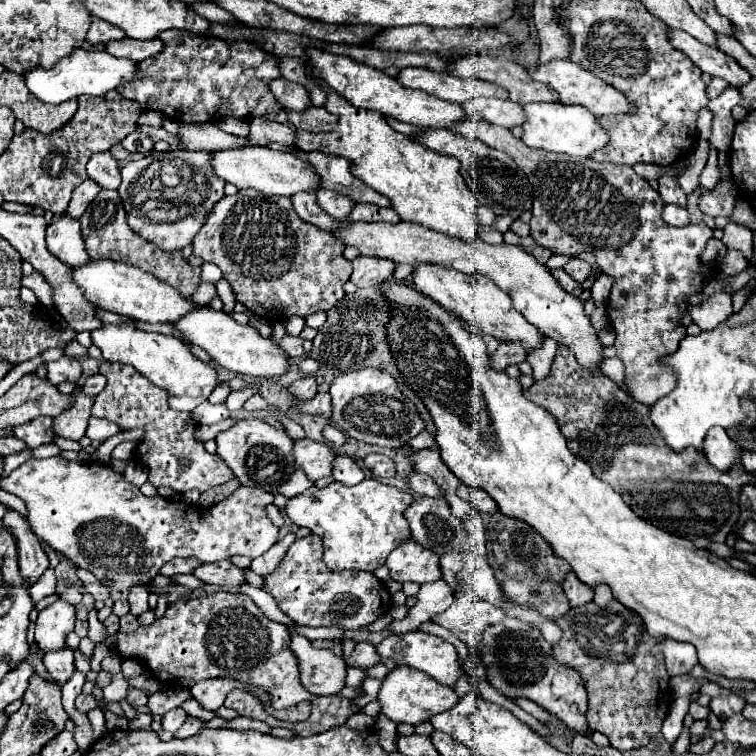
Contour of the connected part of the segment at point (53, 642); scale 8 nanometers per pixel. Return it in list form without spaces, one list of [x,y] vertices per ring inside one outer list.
[[[58,599],[38,613],[36,645],[42,651],[58,651],[66,647],[66,635],[74,629],[74,605]]]

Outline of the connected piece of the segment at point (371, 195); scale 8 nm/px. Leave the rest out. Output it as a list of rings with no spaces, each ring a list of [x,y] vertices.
[[[294,147],[290,151],[292,155],[306,161],[320,177],[320,187],[338,191],[342,195],[348,195],[356,203],[374,203],[380,207],[390,207],[390,201],[366,187],[358,177],[352,175],[352,163],[338,155],[326,155],[322,151],[302,151]]]

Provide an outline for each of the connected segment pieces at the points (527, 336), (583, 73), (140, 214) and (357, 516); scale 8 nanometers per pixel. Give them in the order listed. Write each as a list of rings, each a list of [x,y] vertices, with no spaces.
[[[416,263],[412,281],[418,291],[422,291],[424,295],[440,303],[444,309],[452,311],[454,315],[468,321],[472,327],[478,327],[492,337],[498,337],[502,341],[522,341],[528,351],[542,345],[540,331],[532,323],[528,323],[520,311],[514,309],[510,295],[506,291],[500,291],[484,275],[466,275],[436,263]]]
[[[554,59],[550,63],[538,65],[534,71],[530,71],[530,75],[532,75],[532,79],[550,85],[560,95],[562,105],[582,105],[592,115],[616,115],[616,113],[632,113],[634,111],[634,105],[620,91],[616,91],[612,85],[604,83],[602,79],[598,79],[590,71],[582,69],[580,65],[576,65],[568,59]]]
[[[166,151],[150,153],[124,165],[118,193],[122,197],[128,225],[134,233],[162,251],[180,251],[192,243],[212,207],[224,197],[224,181],[212,175],[208,153]]]
[[[364,479],[354,487],[346,487],[338,481],[324,489],[312,487],[302,495],[288,499],[284,511],[298,527],[308,527],[324,541],[324,563],[332,571],[362,569],[376,571],[384,565],[388,553],[410,537],[408,521],[404,521],[404,509],[414,501],[414,495],[400,491],[392,485],[384,485],[376,479]]]

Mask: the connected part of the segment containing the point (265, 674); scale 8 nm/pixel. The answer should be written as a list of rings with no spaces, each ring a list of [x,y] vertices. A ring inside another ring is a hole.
[[[218,591],[200,597],[196,597],[196,593],[188,593],[184,599],[170,603],[166,613],[152,625],[140,627],[134,633],[118,631],[116,651],[122,659],[140,659],[162,685],[190,689],[200,679],[230,677],[248,685],[264,687],[272,695],[270,701],[274,709],[290,707],[310,699],[312,715],[298,723],[298,729],[294,729],[300,737],[344,725],[346,719],[358,711],[352,709],[350,699],[340,695],[318,697],[302,687],[298,663],[290,649],[288,629],[282,623],[274,623],[264,617],[254,601],[242,593]]]

